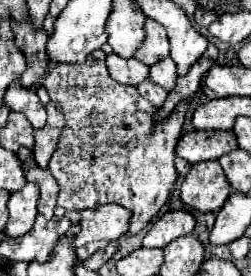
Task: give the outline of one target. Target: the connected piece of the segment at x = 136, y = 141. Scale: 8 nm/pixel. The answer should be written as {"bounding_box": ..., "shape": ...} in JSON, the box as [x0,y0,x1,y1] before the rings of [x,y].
{"bounding_box":[43,50,189,236],"shape":[[[103,50],[91,52],[81,68],[55,64],[43,78],[43,88],[65,116],[57,150],[49,162],[49,170],[59,184],[57,206],[84,210],[108,203],[120,204],[133,210],[129,236],[141,232],[167,202],[177,180],[173,164],[175,146],[189,108],[175,112],[171,120],[155,128],[153,116],[157,110],[139,96],[135,86],[115,84],[109,78]]]}

